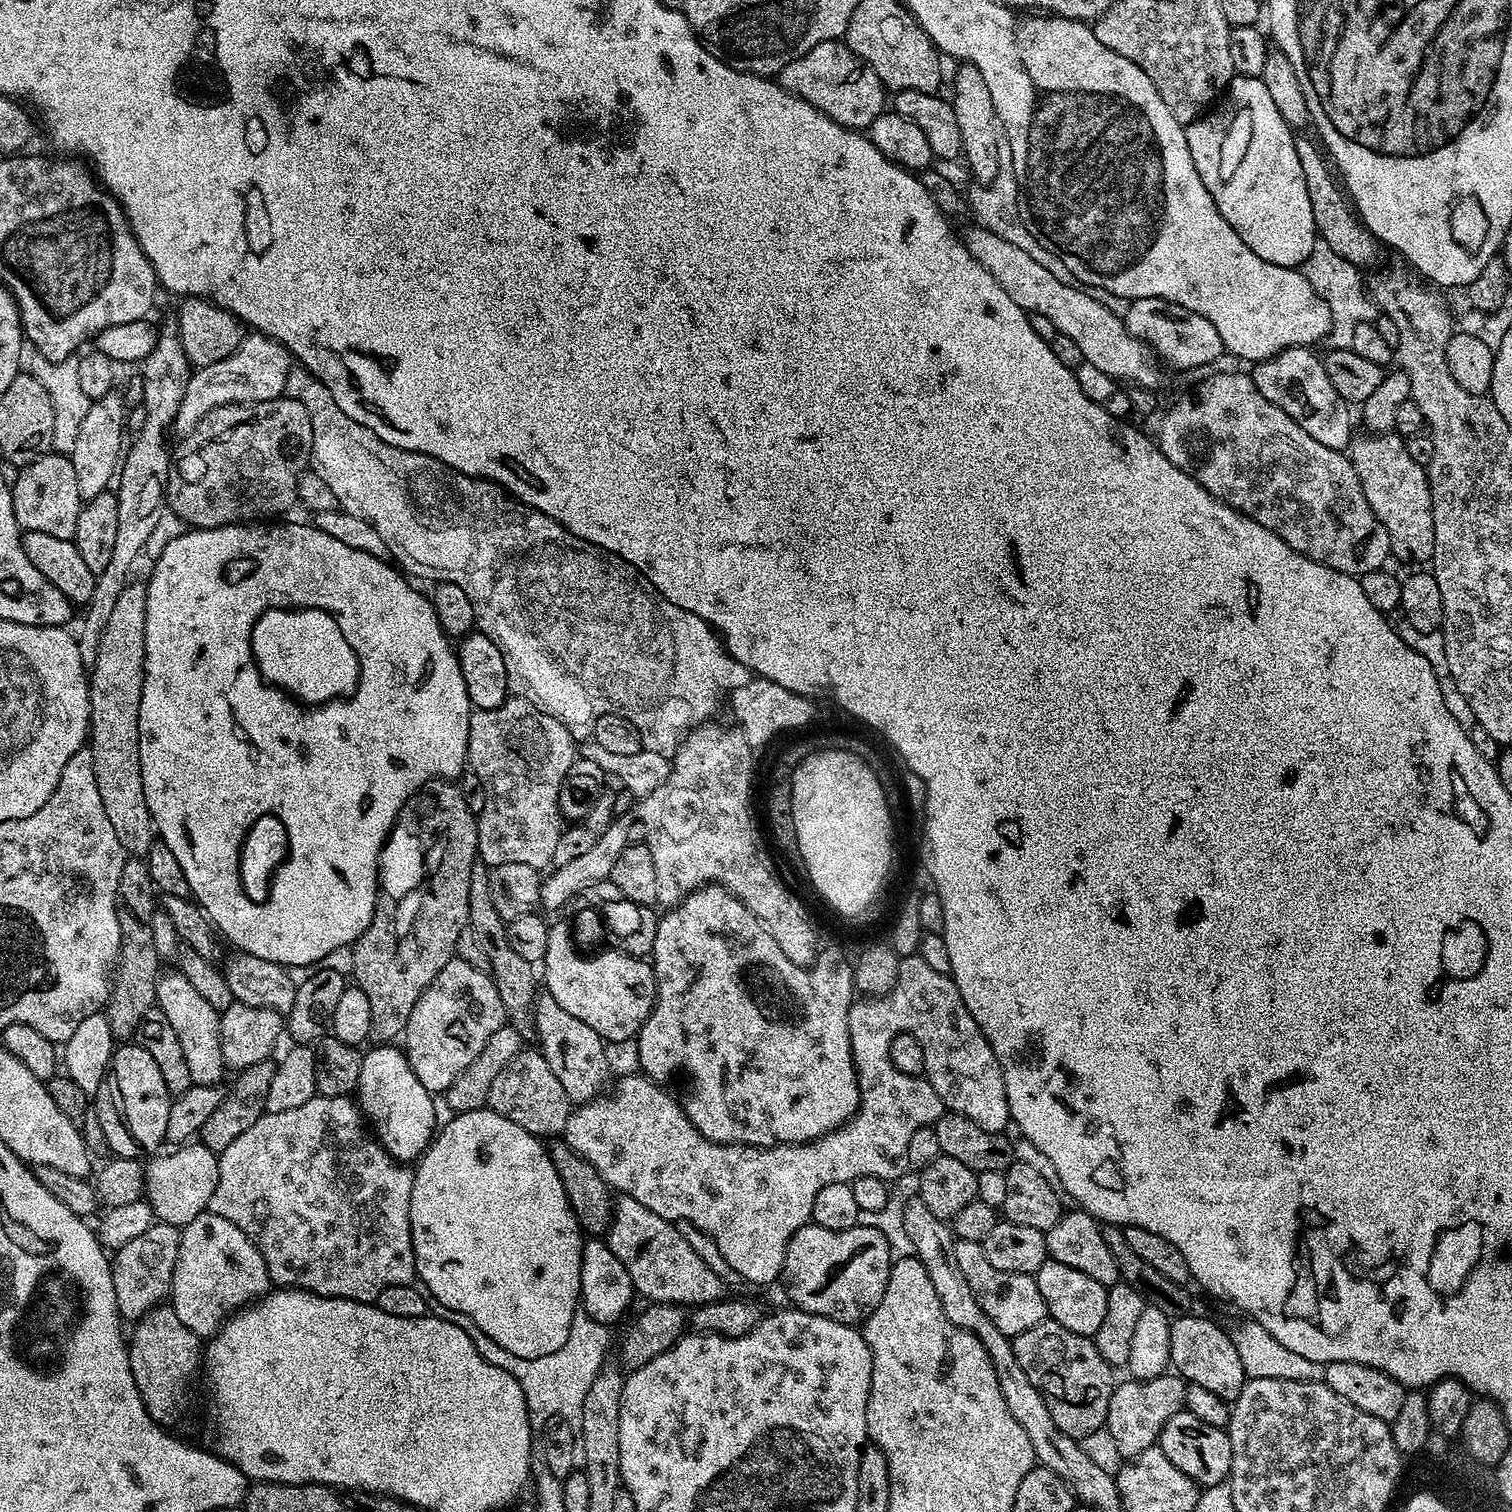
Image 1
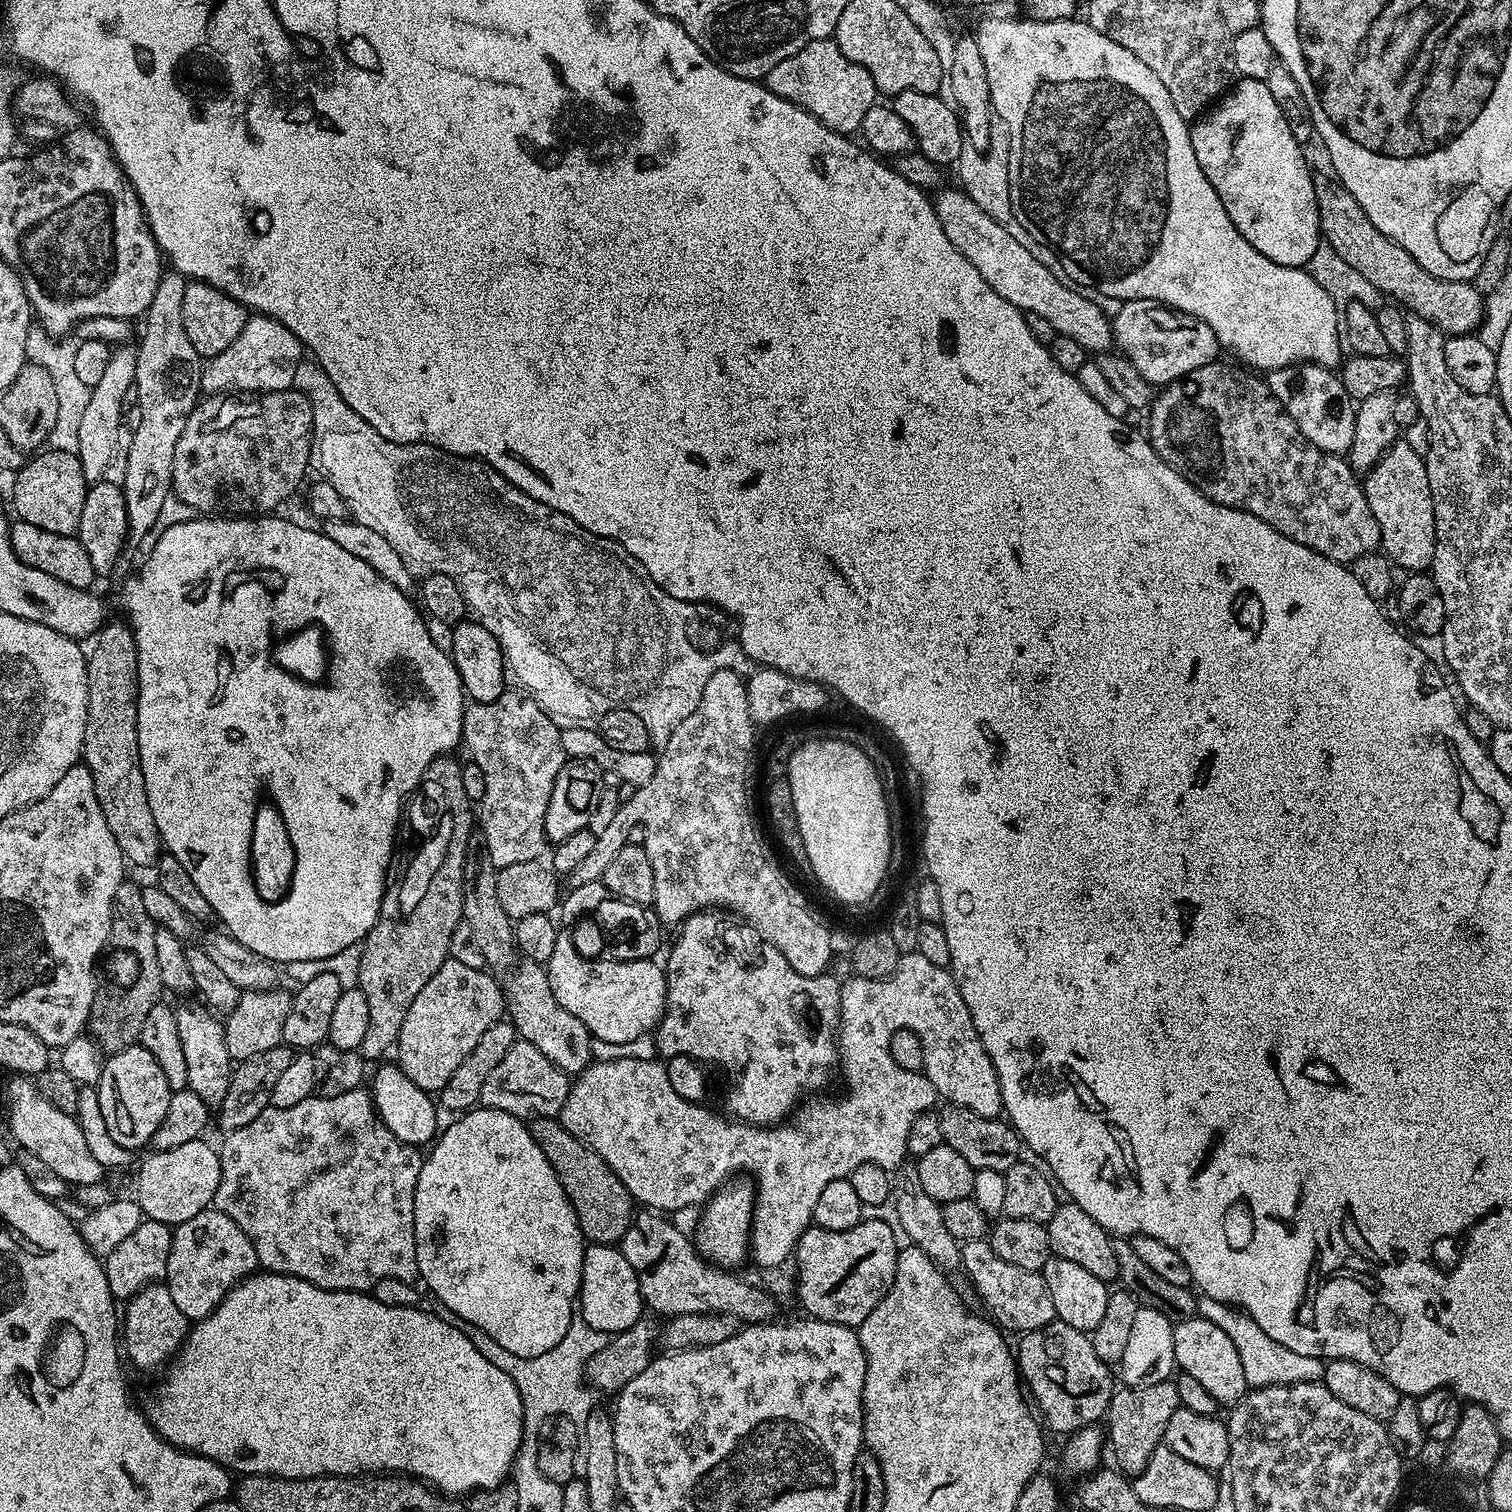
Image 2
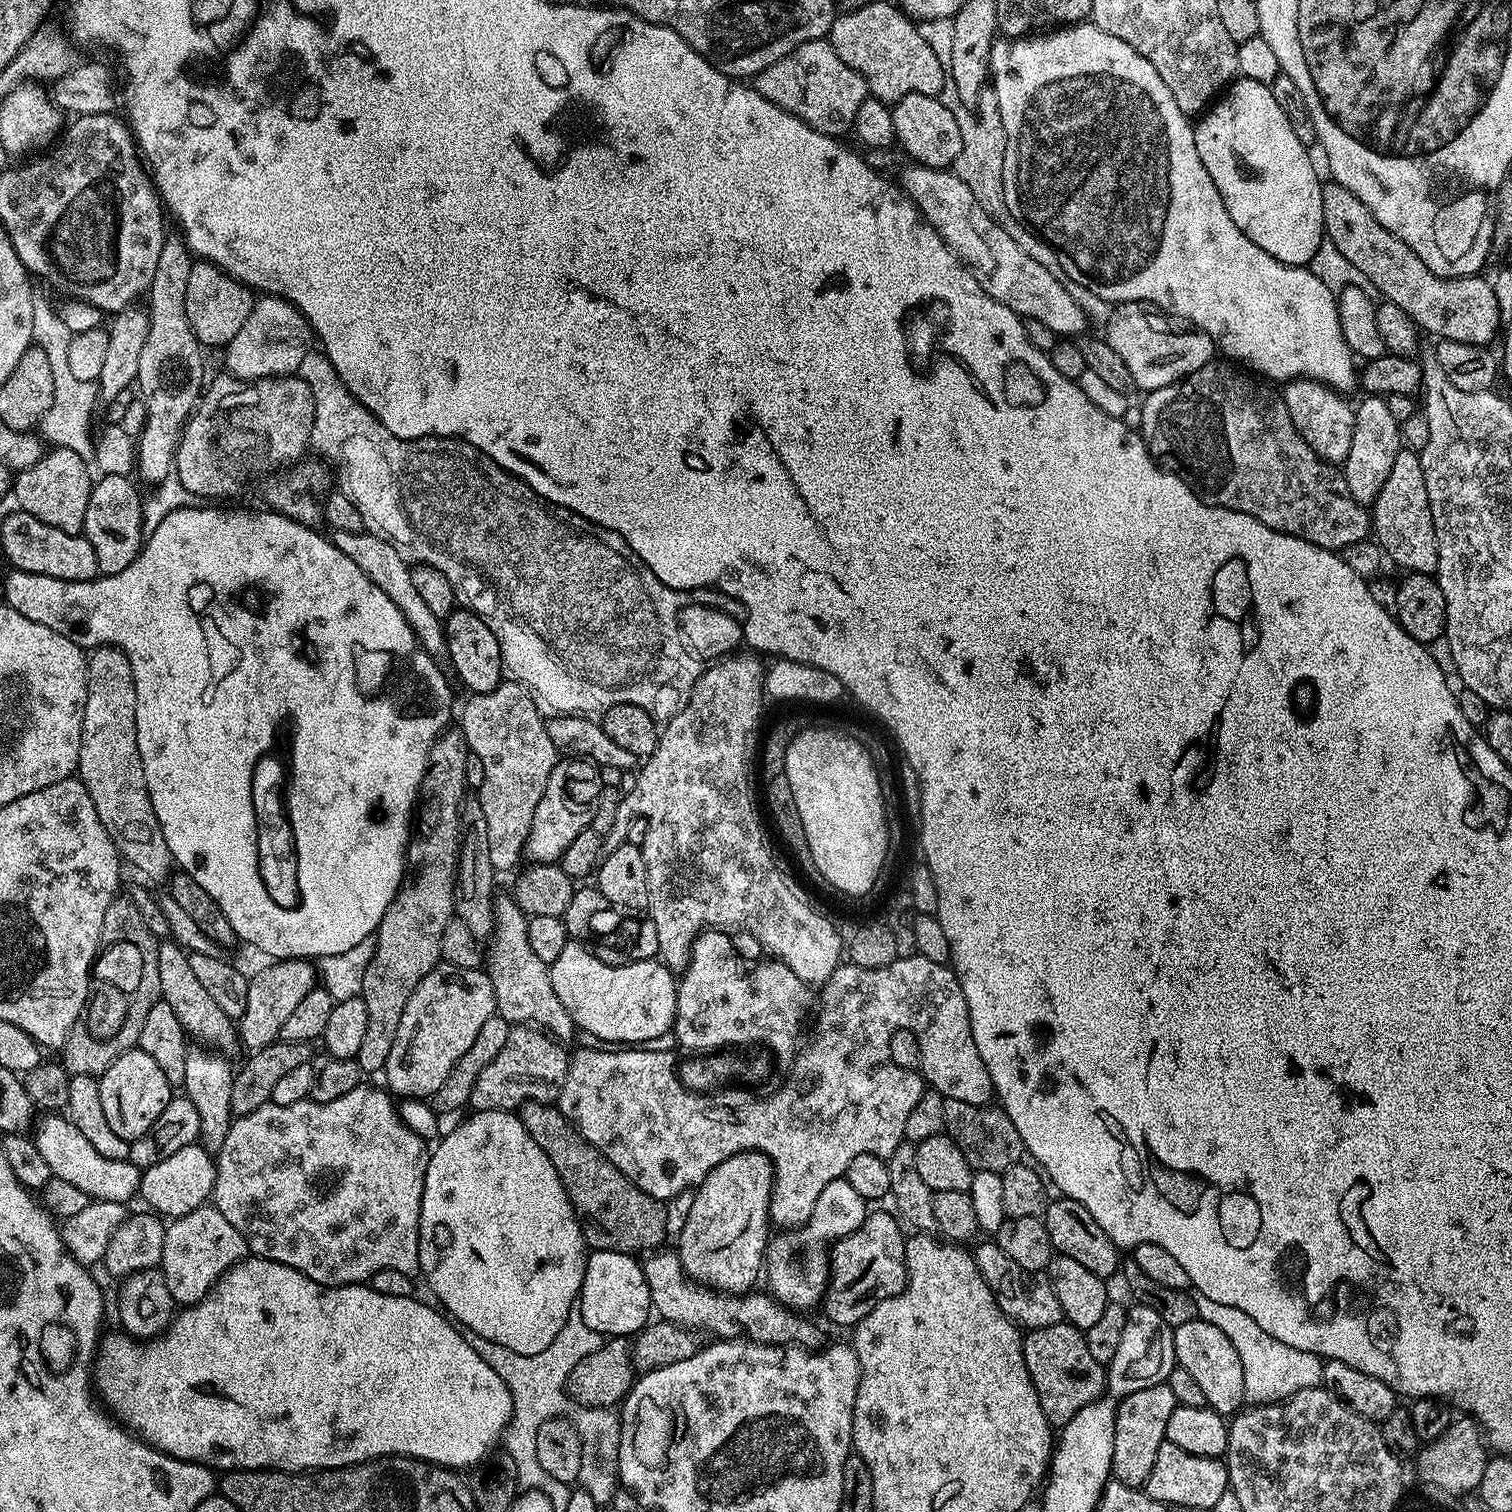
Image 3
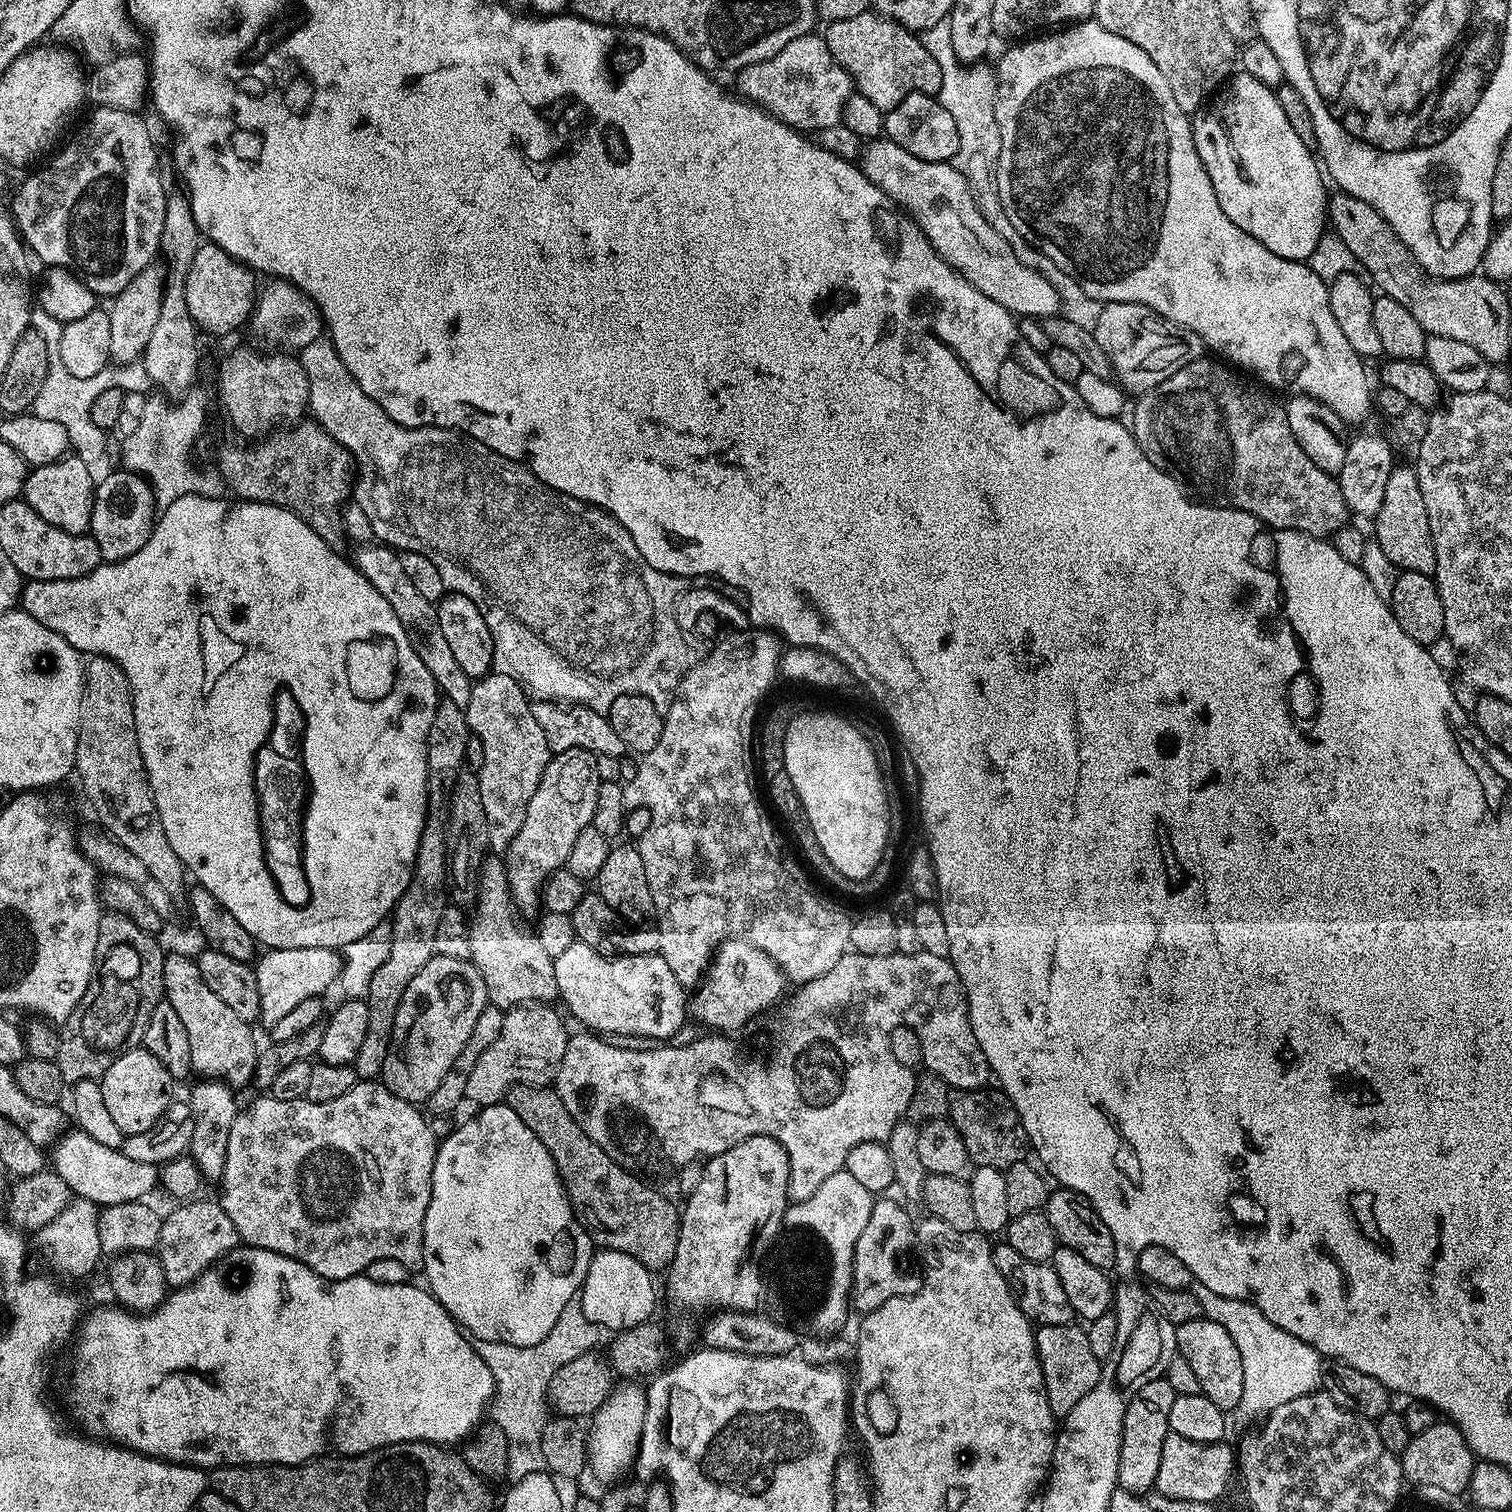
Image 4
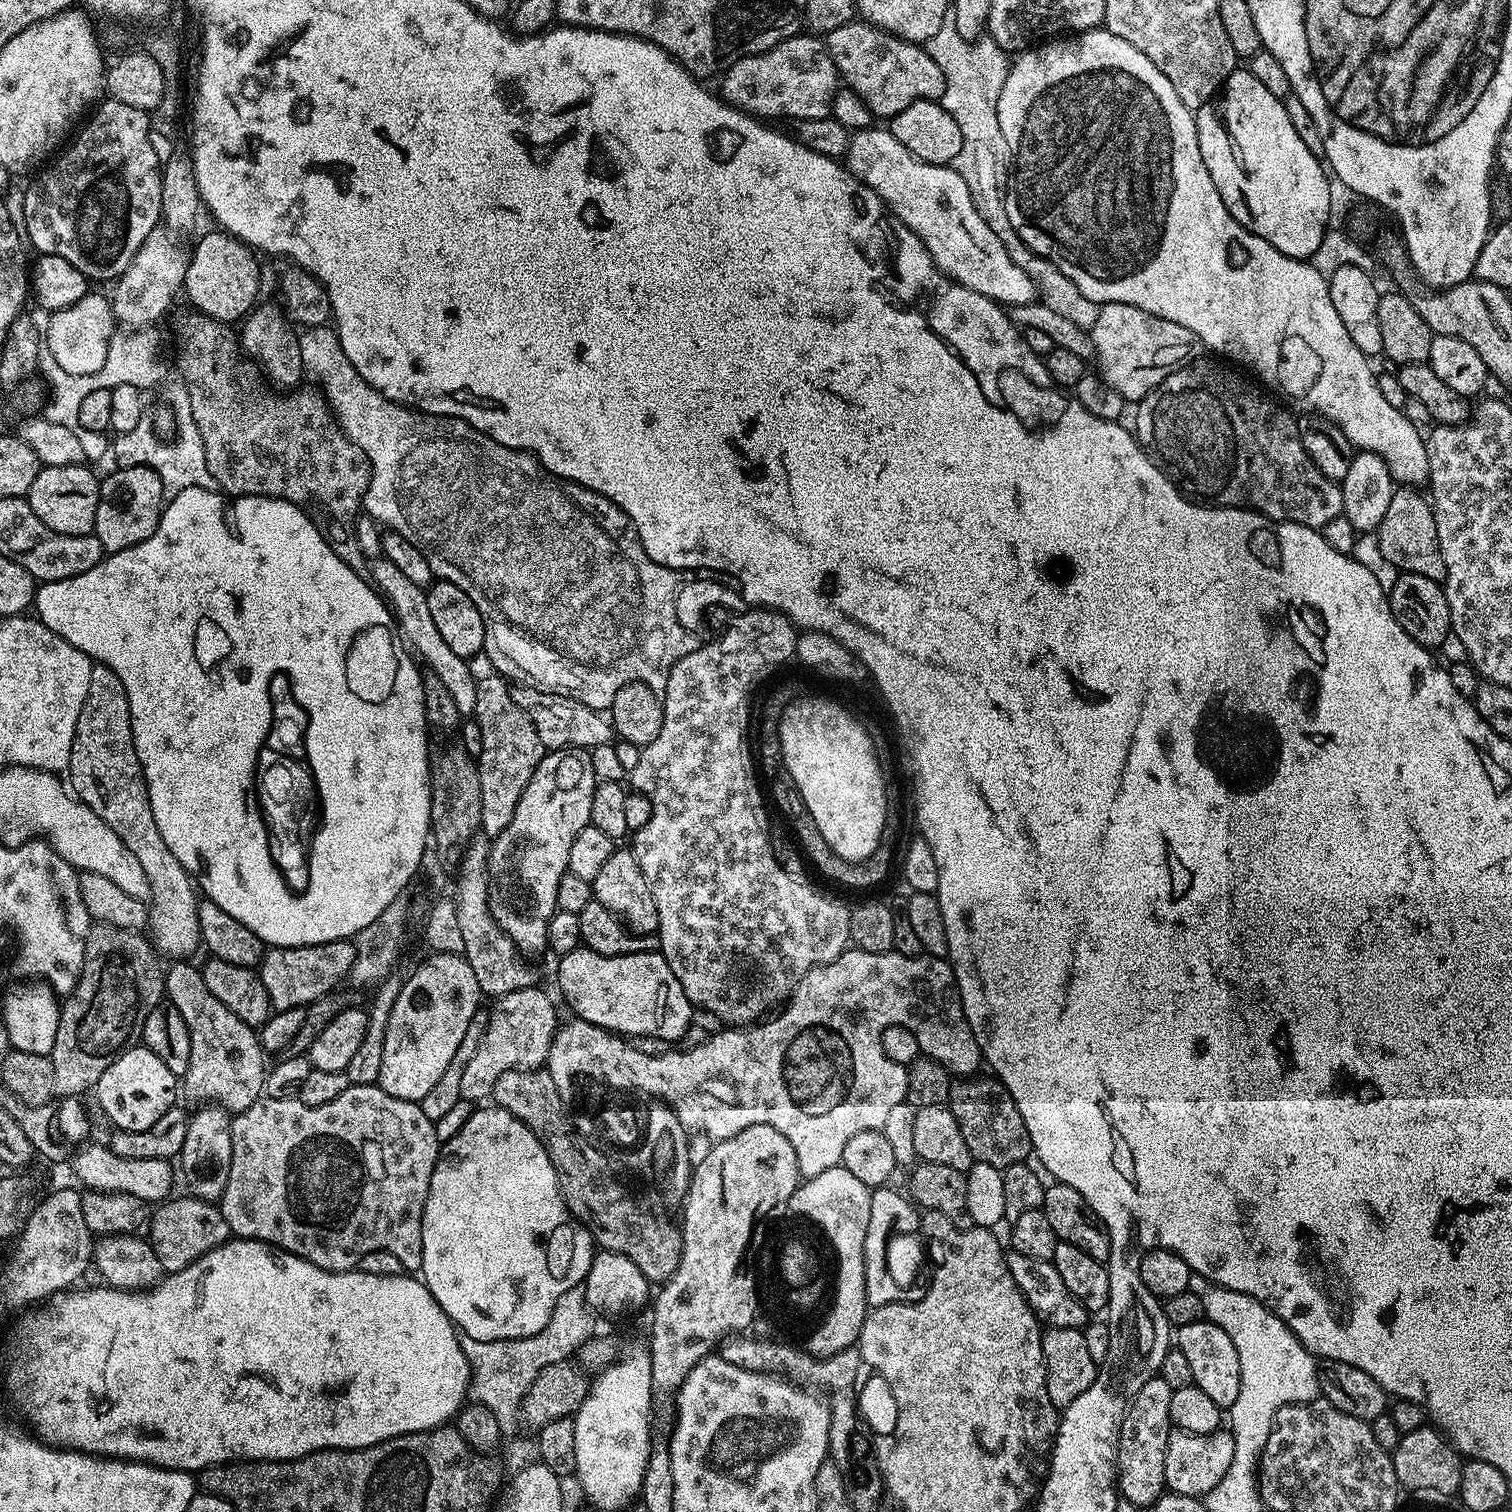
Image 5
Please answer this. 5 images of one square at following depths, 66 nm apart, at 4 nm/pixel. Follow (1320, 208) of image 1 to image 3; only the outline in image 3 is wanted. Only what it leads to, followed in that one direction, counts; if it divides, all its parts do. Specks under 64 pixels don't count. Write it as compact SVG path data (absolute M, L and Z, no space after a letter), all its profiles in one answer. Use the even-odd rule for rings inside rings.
M1335 182L1324 184L1322 218L1324 219L1326 239L1332 242L1338 251L1365 275L1387 303L1402 306L1402 310L1406 310L1410 314L1416 327L1427 335L1429 332L1432 338L1461 340L1485 346L1491 345L1493 343L1491 340L1496 335L1496 339L1501 335L1502 317L1491 279L1483 280L1483 275L1480 274L1475 276L1439 276L1434 274L1430 270L1430 266L1426 266L1426 262L1422 262L1422 258L1418 258L1418 254L1414 254L1414 250L1410 250L1410 246L1406 246L1406 242L1402 242L1402 238L1390 234L1390 230L1386 230L1386 226L1382 226L1376 221L1374 214L1370 214L1368 207L1354 194L1350 194L1350 190L1346 190L1346 186L1341 184Z

